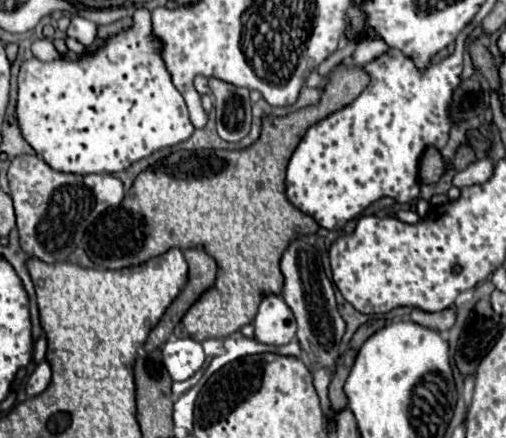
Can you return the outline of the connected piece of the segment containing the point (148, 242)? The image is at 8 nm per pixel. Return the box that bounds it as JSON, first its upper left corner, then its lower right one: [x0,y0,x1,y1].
[83,65,369,341]

